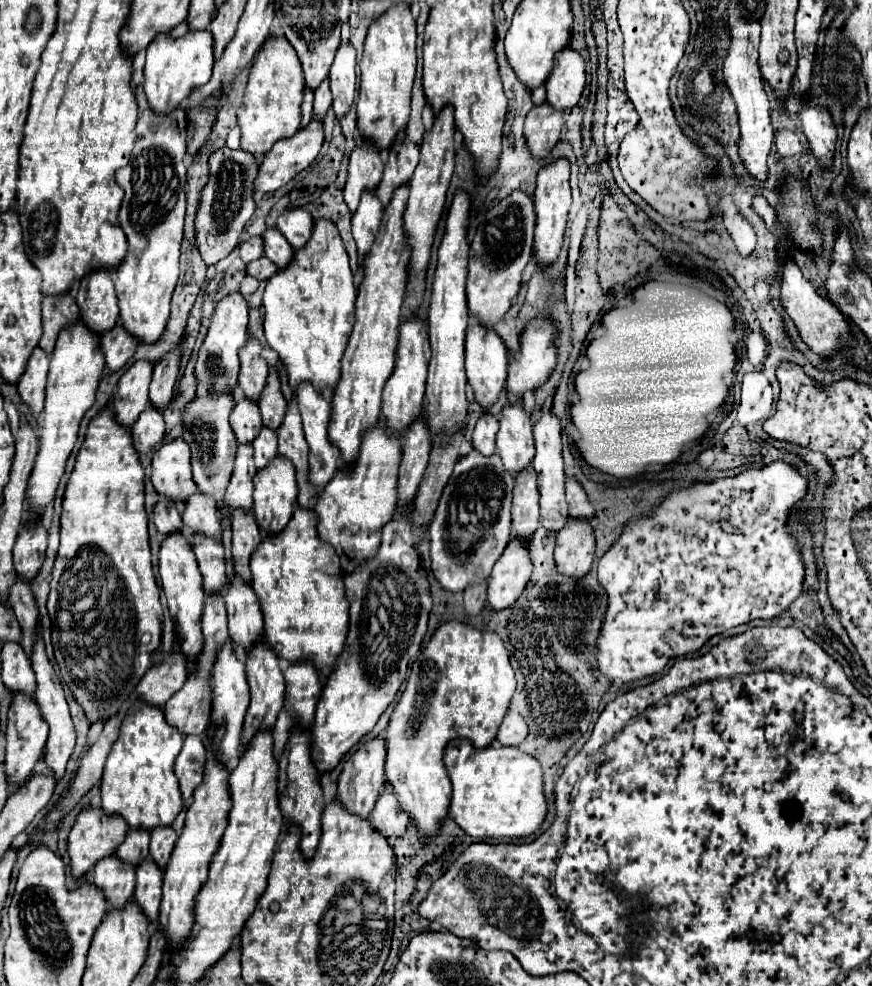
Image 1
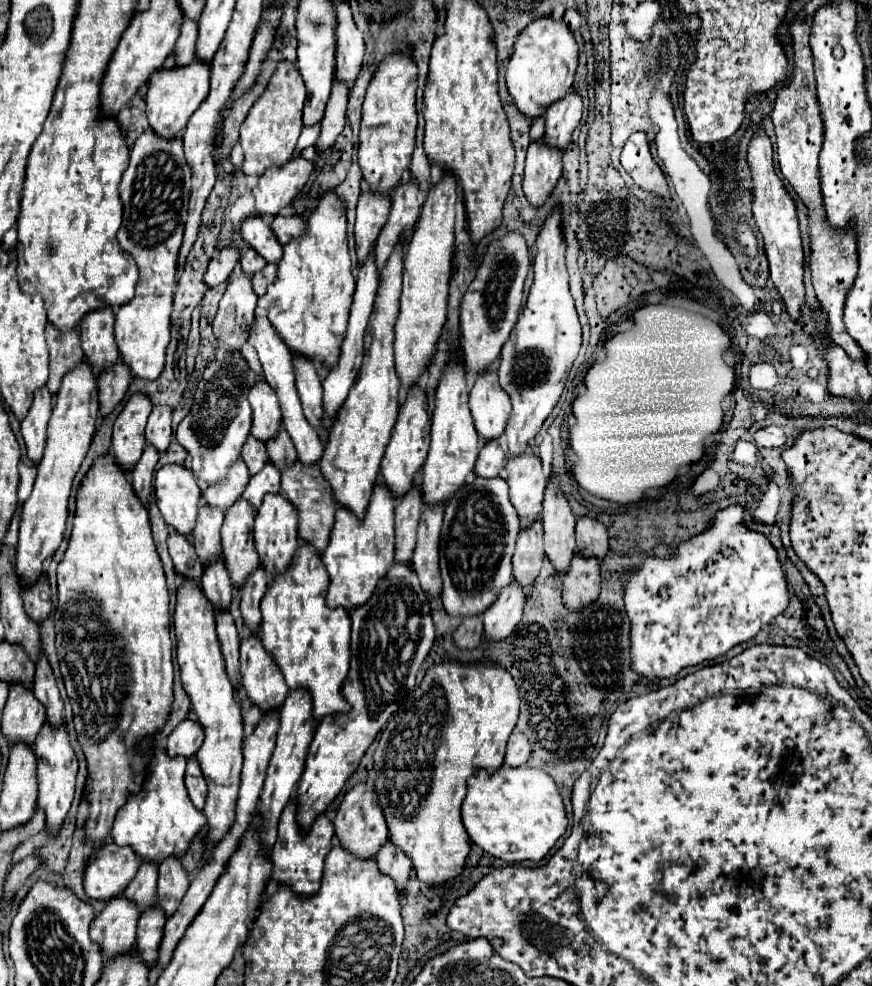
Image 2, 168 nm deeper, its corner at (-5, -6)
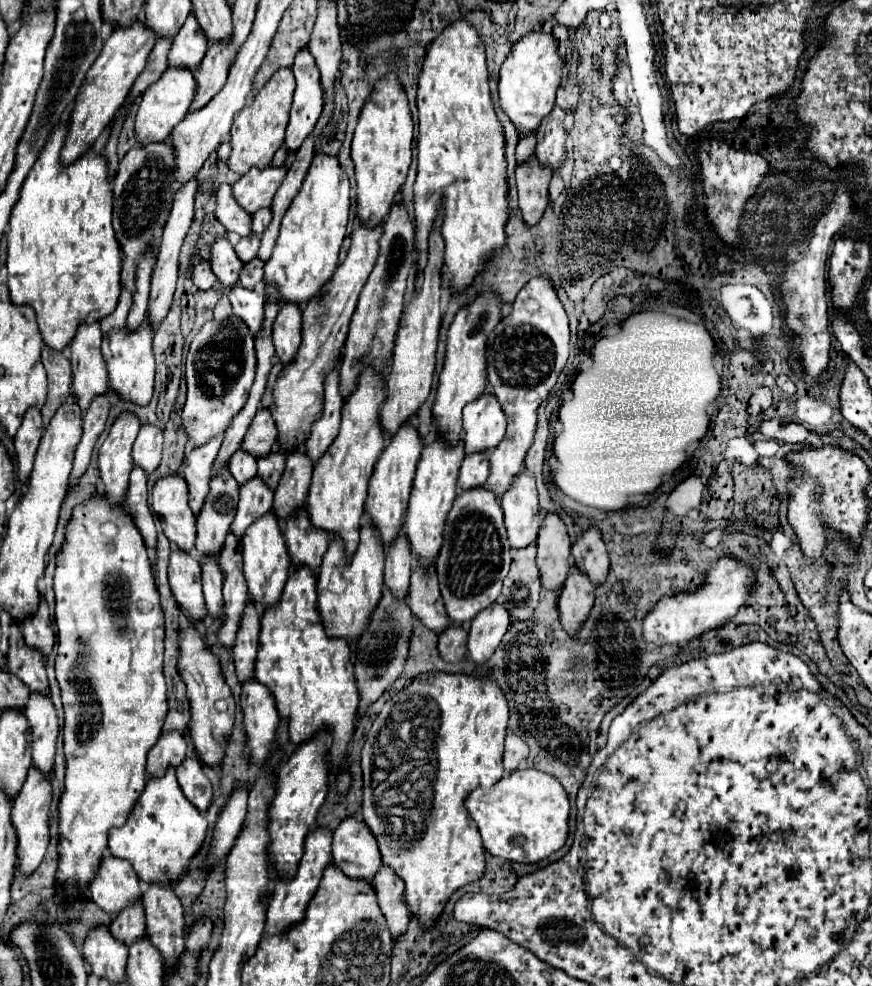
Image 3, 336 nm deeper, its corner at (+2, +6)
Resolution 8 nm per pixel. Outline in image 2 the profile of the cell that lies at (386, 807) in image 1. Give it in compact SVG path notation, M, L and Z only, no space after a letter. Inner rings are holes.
M387 842L379 850L379 856L375 860L377 860L379 870L393 878L401 898L405 898L405 886L407 886L407 880L411 876L411 860L399 848L395 848L391 842Z

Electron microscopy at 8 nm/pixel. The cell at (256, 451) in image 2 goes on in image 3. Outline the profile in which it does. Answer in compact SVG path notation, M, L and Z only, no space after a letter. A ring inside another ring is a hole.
M236 450L230 458L230 474L236 478L238 484L244 484L244 480L250 480L252 476L256 476L256 458L246 452L246 450Z

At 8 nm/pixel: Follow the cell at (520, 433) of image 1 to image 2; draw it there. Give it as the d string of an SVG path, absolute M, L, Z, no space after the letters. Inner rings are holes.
M531 452L505 462L509 474L509 500L515 506L521 528L529 528L541 516L541 502L545 494L545 476L541 470L541 460Z

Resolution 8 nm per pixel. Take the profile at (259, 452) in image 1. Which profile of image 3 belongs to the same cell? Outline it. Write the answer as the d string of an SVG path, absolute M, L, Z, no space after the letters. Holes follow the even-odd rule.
M254 476L248 482L240 484L240 502L238 502L238 512L236 518L230 526L230 530L238 536L244 536L246 528L264 512L272 508L272 498L274 490L260 478Z

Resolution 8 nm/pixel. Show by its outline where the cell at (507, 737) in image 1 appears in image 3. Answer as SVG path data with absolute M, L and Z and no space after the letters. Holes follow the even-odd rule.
M508 734L506 736L506 750L504 750L504 772L514 772L516 768L520 768L520 764L526 760L528 756L528 746L524 744L524 740L520 740L520 736L516 734Z

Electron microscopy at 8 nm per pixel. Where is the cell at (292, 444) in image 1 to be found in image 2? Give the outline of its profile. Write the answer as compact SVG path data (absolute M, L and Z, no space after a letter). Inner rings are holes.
M299 462L293 464L293 468L285 470L281 474L281 488L283 488L283 496L295 506L297 514L299 514L299 538L307 544L311 544L317 554L321 554L325 548L327 548L327 542L329 542L329 534L331 534L331 528L333 528L333 522L335 522L335 502L333 502L333 496L331 496L331 488L329 484L323 480L321 472L319 472L319 466L303 466Z

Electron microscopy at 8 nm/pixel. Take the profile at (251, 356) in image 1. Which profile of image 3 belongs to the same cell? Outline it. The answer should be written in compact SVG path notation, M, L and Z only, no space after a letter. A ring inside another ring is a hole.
M262 406L262 408L258 408L256 416L252 418L252 424L248 426L242 448L248 452L254 452L256 458L266 456L274 448L276 436L278 436L278 430L276 430L272 412L270 412L270 408Z

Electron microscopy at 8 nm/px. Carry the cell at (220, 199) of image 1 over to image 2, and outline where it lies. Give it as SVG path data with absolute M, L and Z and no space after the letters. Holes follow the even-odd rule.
M227 246L225 250L215 252L215 256L209 262L209 268L205 272L205 284L209 288L215 288L229 280L231 272L239 264L239 250L235 246Z

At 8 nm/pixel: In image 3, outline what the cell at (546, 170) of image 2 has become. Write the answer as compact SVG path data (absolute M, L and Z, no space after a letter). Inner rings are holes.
M532 154L528 160L516 164L516 184L520 198L520 212L528 226L536 224L548 206L548 182L552 168L542 166Z

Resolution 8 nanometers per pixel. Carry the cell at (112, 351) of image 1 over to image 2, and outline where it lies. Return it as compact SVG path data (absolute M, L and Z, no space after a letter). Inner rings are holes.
M117 362L111 370L103 372L97 378L99 418L107 418L115 410L115 406L123 400L129 382L131 382L131 372L121 362Z

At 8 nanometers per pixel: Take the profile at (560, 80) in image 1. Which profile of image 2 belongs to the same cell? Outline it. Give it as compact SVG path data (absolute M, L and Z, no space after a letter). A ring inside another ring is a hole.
M573 90L563 100L551 104L545 112L545 144L565 150L571 142L573 130L581 122L581 112L583 102Z

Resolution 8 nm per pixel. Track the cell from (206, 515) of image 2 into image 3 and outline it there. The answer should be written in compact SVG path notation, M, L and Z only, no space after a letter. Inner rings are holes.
M222 436L216 440L210 440L202 448L188 450L188 468L184 472L184 480L190 490L190 508L194 516L200 514L200 508L204 506L204 500L210 492L210 476L212 476L212 462L220 450Z

